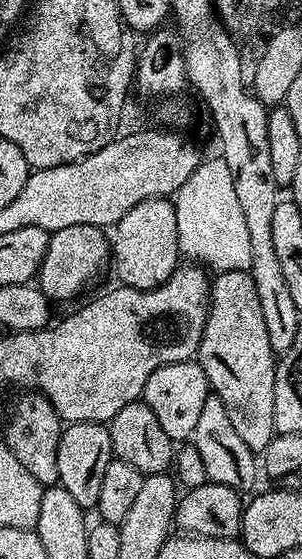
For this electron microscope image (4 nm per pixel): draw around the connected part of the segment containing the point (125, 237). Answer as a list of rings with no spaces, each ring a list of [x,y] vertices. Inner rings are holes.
[[[159,196],[153,200],[143,200],[134,206],[114,226],[116,240],[111,241],[111,263],[116,263],[116,276],[126,288],[137,288],[145,292],[165,284],[181,263],[178,246],[178,222],[176,206],[171,199]]]

